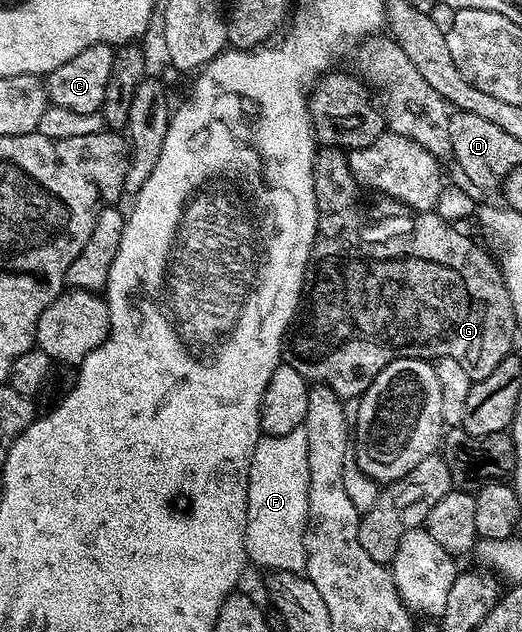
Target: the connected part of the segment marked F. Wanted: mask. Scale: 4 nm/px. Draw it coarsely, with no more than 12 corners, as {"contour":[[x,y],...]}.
{"contour":[[305,427],[263,435],[248,478],[246,555],[305,573]]}

